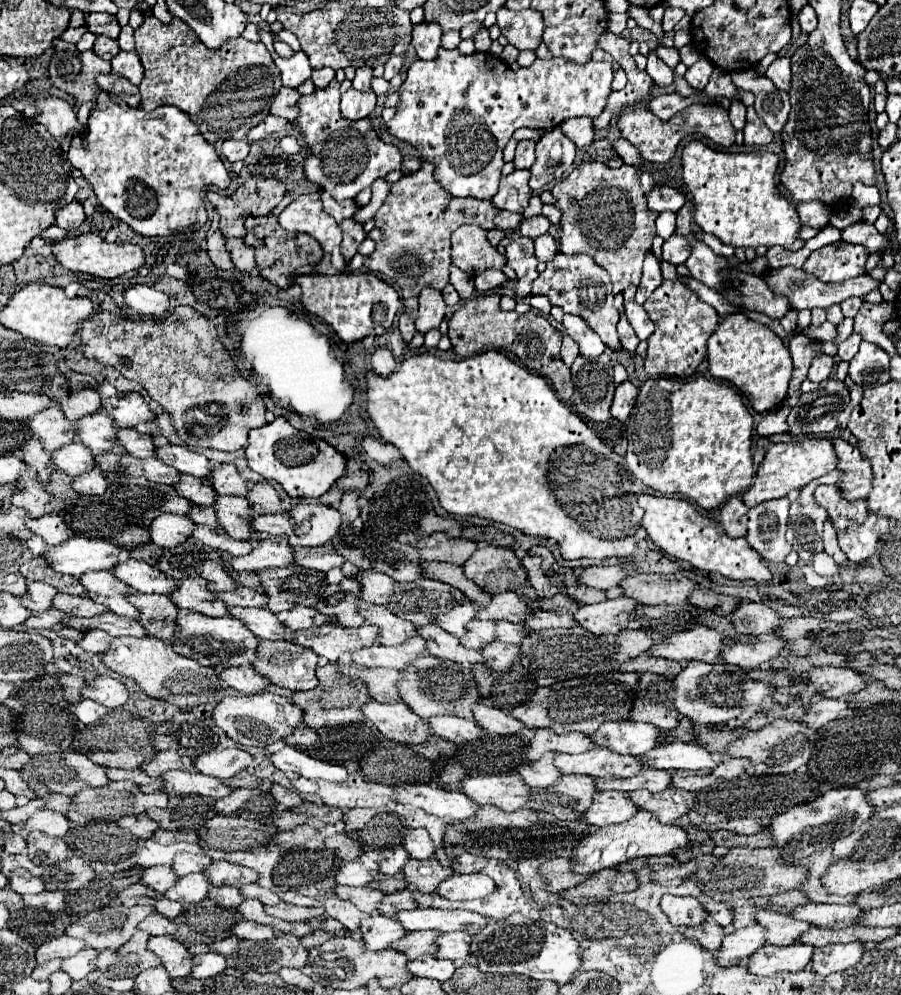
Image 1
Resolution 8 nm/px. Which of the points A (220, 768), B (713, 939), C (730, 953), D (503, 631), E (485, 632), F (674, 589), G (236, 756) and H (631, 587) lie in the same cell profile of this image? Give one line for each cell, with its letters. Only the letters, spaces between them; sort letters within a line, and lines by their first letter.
A G
B
C
D
E
F H

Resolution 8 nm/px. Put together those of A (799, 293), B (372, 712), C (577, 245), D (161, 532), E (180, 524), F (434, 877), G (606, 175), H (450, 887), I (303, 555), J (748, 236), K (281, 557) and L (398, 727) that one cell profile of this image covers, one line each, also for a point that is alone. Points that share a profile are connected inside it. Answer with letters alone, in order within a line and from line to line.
A
B L
C G
D E
F
H
I
J
K

